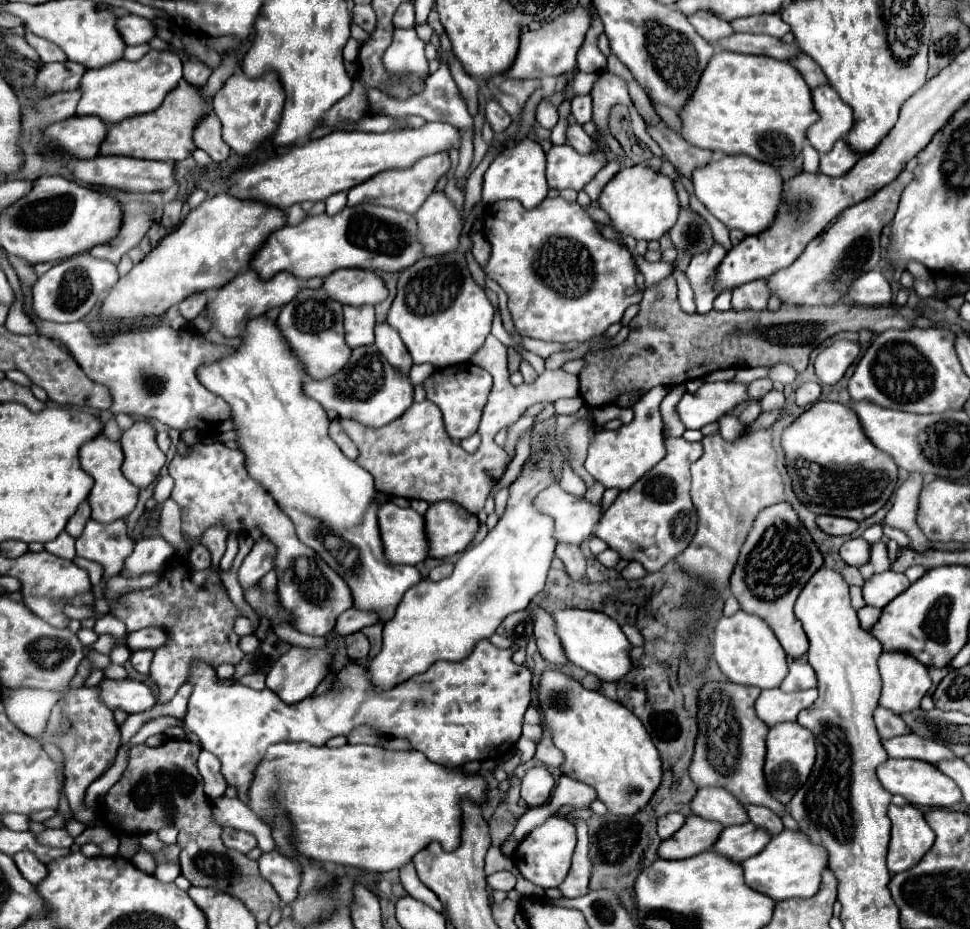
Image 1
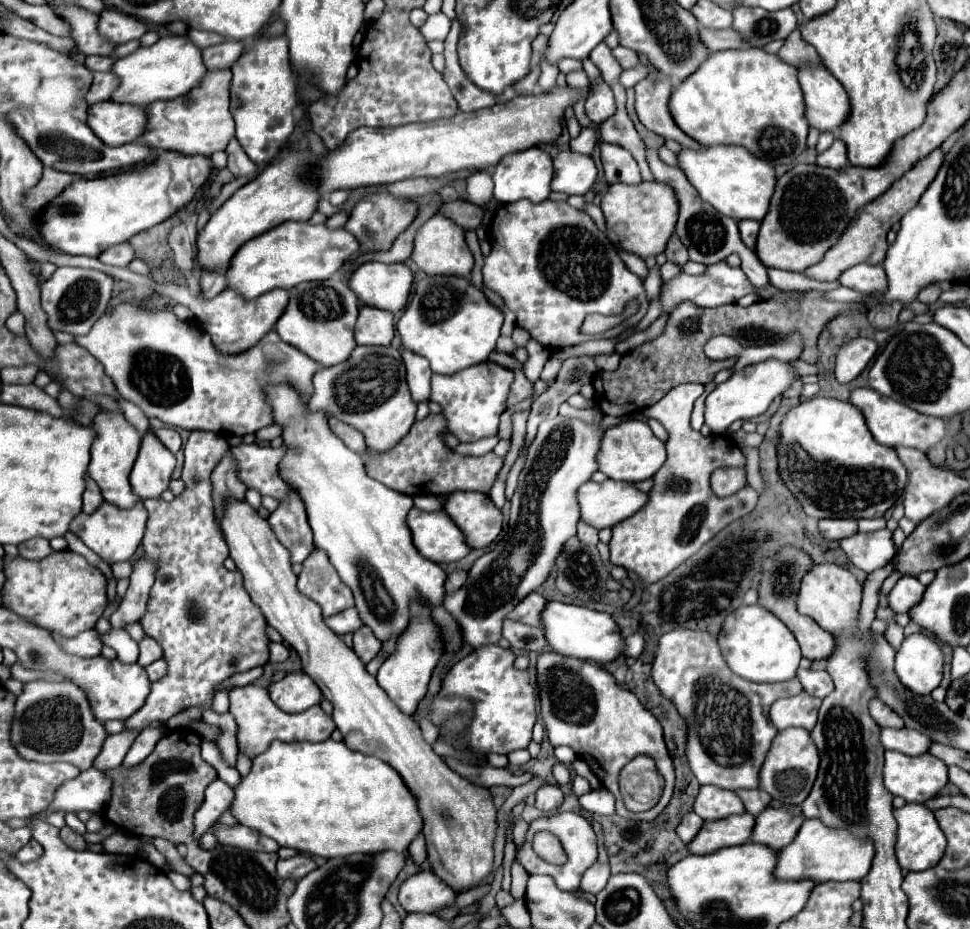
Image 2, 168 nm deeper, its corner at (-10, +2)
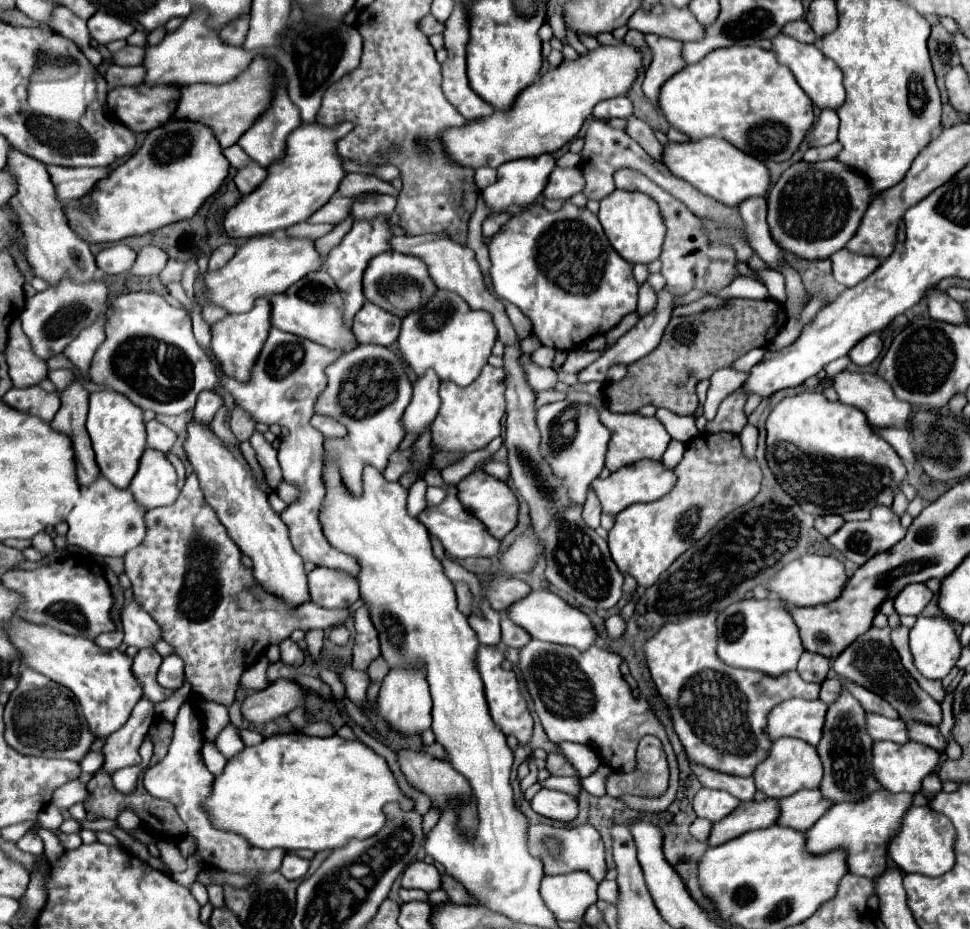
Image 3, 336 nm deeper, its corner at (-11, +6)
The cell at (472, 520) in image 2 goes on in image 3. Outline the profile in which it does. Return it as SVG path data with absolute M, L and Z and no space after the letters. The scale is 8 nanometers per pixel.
M476 470L458 482L458 496L460 496L460 502L468 510L472 510L472 514L478 520L482 520L484 526L490 528L488 532L492 532L492 536L496 536L496 538L504 538L518 524L520 504L518 504L518 498L514 496L512 488L508 486L508 482L502 482L482 470Z

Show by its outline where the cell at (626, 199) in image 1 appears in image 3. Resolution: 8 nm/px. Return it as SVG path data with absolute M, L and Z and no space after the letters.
M614 190L610 196L600 200L598 220L612 248L630 264L650 264L660 256L664 242L664 220L660 220L660 210L650 196Z

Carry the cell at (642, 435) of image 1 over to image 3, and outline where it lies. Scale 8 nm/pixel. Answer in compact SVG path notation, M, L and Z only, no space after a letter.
M570 394L568 400L576 400L576 402L584 402L584 404L596 404L604 424L610 428L612 432L612 440L608 444L608 452L606 452L606 468L610 472L616 472L618 468L622 466L628 466L628 464L634 464L636 460L642 460L642 458L652 458L652 460L660 460L664 450L668 448L668 442L672 440L670 434L666 432L664 424L652 416L652 418L646 418L646 416L640 416L640 414L612 414L610 410L604 408L602 400L596 398L596 396L590 396L590 394Z

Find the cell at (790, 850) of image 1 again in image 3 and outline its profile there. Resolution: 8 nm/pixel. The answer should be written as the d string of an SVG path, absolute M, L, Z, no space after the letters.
M876 790L858 802L842 802L830 808L818 822L806 832L808 852L824 854L828 850L846 846L848 868L852 874L876 880L886 868L886 848L890 840L900 832L902 818L912 808L914 794L888 794L886 790Z

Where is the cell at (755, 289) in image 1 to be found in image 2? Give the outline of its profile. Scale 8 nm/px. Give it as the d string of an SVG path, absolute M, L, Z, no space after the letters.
M647 150L647 162L649 168L655 176L657 182L665 182L671 184L673 190L677 192L679 198L679 212L681 218L677 220L677 236L681 238L681 242L685 244L685 248L689 250L689 260L701 262L701 264L713 264L719 260L725 260L731 252L737 252L741 256L741 270L747 274L749 282L755 288L765 288L769 286L769 276L767 276L767 268L757 260L755 252L749 250L741 238L739 238L739 230L737 230L737 222L731 220L729 216L723 216L721 212L715 212L715 208L711 208L711 204L705 204L703 200L699 200L699 194L695 192L695 188L691 188L689 180L685 178L685 174L679 168L671 168L667 164L663 164L657 156L657 150Z

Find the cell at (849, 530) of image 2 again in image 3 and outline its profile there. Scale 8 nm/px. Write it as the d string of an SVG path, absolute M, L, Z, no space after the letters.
M816 516L816 530L822 534L822 536L832 536L832 532L836 532L840 526L844 524L844 518L842 516Z

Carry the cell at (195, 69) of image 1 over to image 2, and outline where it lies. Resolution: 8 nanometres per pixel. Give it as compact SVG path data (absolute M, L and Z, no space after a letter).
M227 40L223 44L205 48L203 50L203 62L205 62L207 70L225 70L225 68L231 68L233 62L241 56L243 46L245 46L243 42Z

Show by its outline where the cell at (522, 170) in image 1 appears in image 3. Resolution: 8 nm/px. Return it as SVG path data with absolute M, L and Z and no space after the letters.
M540 154L536 158L528 158L528 160L512 160L512 162L506 162L498 168L498 180L490 186L486 186L480 196L486 204L486 208L490 210L488 216L494 216L494 214L500 214L504 212L508 206L528 206L532 204L544 190L544 184L548 182L548 176L550 172L554 170L556 166L556 160L552 154Z

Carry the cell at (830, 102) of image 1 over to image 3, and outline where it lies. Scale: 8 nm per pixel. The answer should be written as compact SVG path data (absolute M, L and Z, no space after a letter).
M780 32L776 38L772 38L772 50L778 56L778 60L792 70L796 82L802 86L802 90L810 96L810 100L814 104L818 104L820 108L838 108L840 104L844 104L846 92L844 92L844 84L842 84L842 72L814 44L798 42L792 36L786 36Z

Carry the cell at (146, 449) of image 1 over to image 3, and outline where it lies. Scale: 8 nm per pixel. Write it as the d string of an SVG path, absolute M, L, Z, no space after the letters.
M146 450L140 458L136 476L130 482L130 492L144 510L170 506L178 498L174 466L166 460L164 452Z

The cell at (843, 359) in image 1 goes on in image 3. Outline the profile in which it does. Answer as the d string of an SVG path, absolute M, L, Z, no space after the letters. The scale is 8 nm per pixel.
M870 334L866 338L862 338L852 350L850 350L850 358L854 364L858 366L866 366L870 362L874 362L882 352L882 338L878 334Z

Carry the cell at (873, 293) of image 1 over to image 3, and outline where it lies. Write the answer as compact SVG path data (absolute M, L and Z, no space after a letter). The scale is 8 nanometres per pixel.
M846 248L832 254L830 260L832 260L832 270L834 270L836 282L840 282L844 286L856 286L858 282L862 282L866 276L870 276L880 266L880 258L856 254Z

